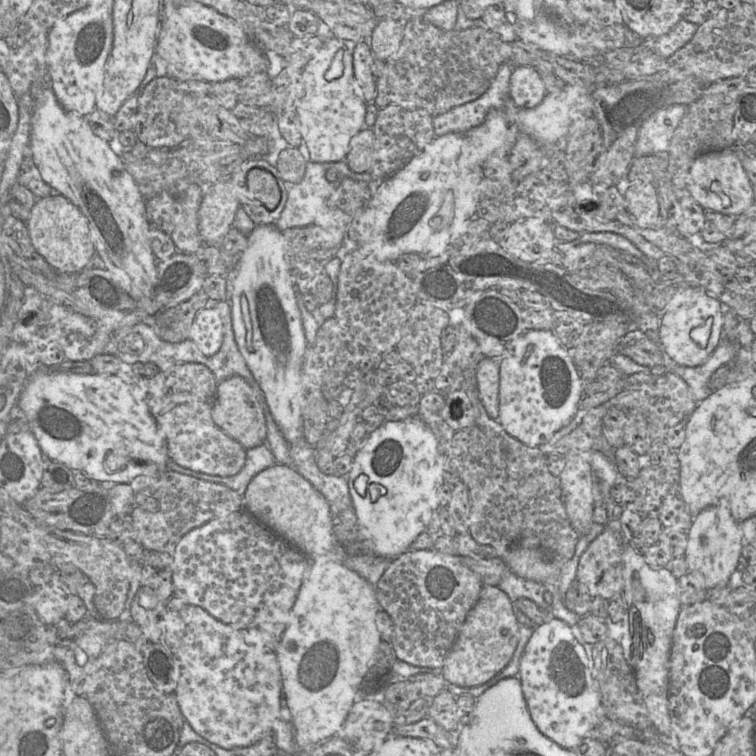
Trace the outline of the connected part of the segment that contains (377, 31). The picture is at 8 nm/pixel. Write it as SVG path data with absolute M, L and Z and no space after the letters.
M389 18L378 20L370 35L370 49L374 56L386 61L396 53L403 38L403 22Z

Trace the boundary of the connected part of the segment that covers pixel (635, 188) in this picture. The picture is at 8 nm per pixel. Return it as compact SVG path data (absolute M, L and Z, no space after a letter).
M634 183L625 189L623 197L628 213L639 227L662 227L655 185Z

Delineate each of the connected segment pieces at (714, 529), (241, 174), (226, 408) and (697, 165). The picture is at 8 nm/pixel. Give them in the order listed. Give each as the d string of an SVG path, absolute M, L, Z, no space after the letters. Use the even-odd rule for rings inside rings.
M726 500L712 504L694 515L688 531L685 560L688 572L699 576L708 588L729 584L738 572L738 559L744 545L738 522L733 518Z
M265 156L244 161L229 178L235 188L240 207L237 210L233 226L245 235L250 234L257 225L273 225L280 217L288 197L289 184L286 184L276 166L270 164ZM254 169L269 171L277 180L280 190L280 201L274 208L264 206L255 199L248 189L247 176Z
M234 375L218 383L212 406L212 419L226 434L245 449L266 444L267 423L265 412L251 385L241 376Z
M733 148L700 153L690 166L686 191L705 211L733 217L755 203L751 183Z

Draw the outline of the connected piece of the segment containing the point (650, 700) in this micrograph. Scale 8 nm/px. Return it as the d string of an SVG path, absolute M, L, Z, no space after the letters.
M630 544L624 545L623 560L624 617L621 623L608 622L609 635L620 643L624 658L634 672L653 727L659 734L671 737L668 710L669 660L672 635L682 606L678 597L678 579L666 567L650 565Z

